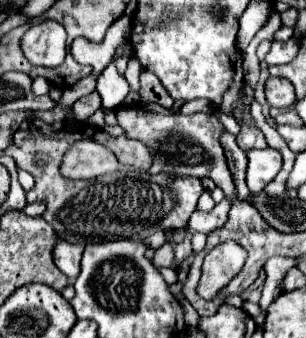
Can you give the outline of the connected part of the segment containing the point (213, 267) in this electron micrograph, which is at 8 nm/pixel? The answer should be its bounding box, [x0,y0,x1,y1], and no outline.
[198,240,246,300]

